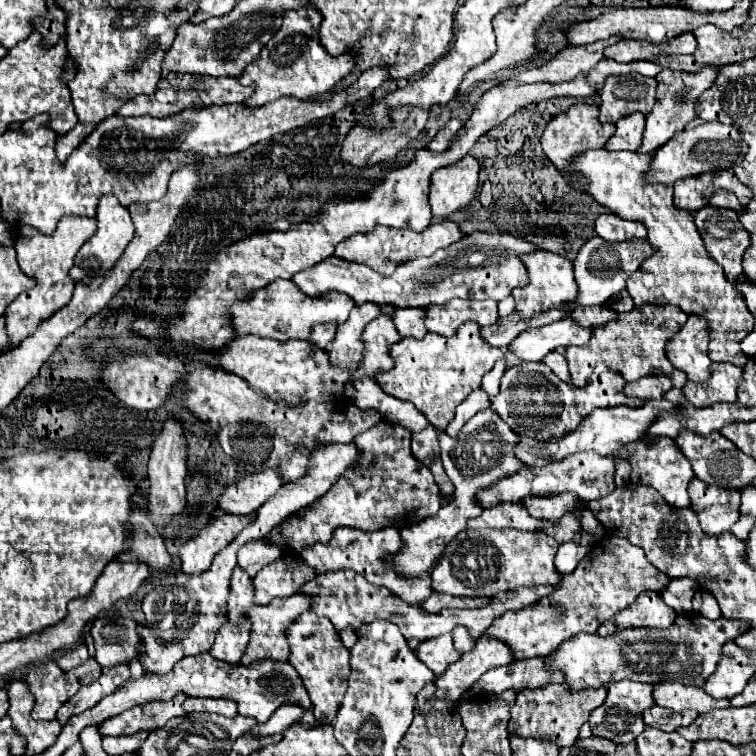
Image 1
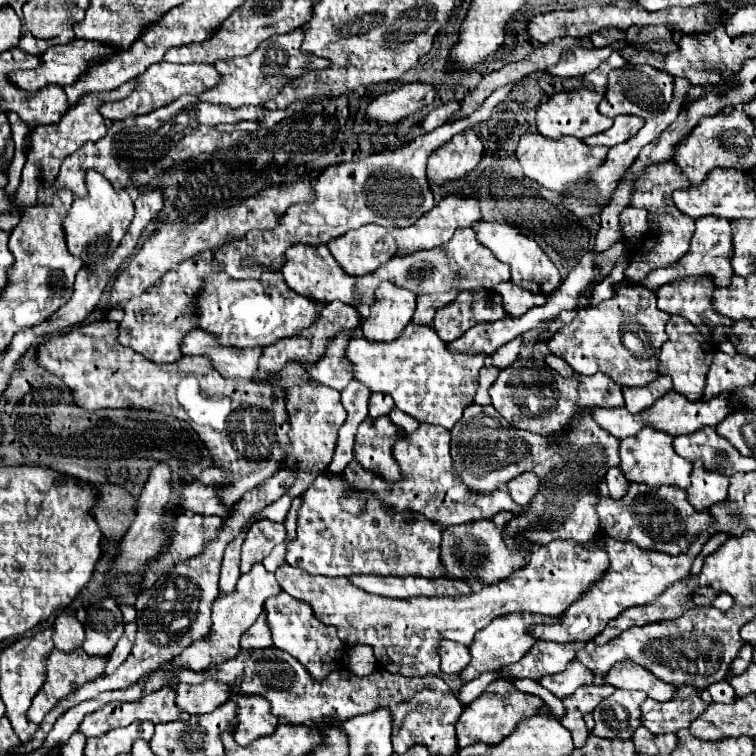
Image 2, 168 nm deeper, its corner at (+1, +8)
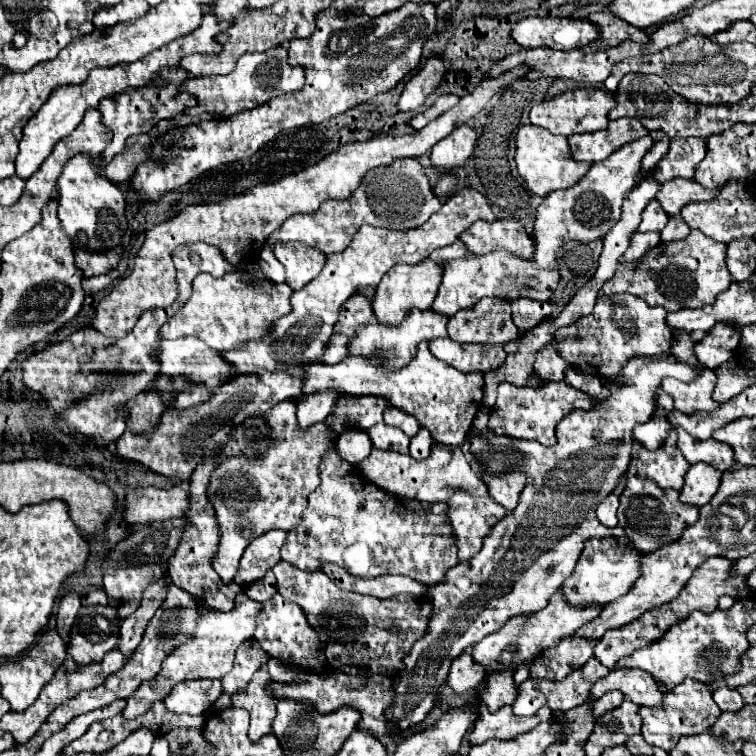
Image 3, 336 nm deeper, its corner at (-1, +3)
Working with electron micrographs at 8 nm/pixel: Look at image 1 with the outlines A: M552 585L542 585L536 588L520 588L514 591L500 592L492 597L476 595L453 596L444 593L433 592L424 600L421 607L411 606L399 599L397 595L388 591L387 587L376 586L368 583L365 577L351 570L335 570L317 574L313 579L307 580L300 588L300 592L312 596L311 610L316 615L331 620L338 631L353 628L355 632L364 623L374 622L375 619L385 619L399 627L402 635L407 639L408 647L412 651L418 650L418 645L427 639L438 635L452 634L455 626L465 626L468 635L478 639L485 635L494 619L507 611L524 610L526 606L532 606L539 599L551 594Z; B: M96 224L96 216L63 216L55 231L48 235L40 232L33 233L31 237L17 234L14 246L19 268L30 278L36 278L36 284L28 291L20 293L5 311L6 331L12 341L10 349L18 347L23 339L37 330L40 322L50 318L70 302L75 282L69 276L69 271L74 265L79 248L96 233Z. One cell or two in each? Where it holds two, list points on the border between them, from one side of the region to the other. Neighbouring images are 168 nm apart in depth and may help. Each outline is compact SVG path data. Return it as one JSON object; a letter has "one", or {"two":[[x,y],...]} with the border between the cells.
{"A":{"two":[[491,597],[490,602],[482,607],[450,607],[433,613],[421,607]]},"B":"one"}

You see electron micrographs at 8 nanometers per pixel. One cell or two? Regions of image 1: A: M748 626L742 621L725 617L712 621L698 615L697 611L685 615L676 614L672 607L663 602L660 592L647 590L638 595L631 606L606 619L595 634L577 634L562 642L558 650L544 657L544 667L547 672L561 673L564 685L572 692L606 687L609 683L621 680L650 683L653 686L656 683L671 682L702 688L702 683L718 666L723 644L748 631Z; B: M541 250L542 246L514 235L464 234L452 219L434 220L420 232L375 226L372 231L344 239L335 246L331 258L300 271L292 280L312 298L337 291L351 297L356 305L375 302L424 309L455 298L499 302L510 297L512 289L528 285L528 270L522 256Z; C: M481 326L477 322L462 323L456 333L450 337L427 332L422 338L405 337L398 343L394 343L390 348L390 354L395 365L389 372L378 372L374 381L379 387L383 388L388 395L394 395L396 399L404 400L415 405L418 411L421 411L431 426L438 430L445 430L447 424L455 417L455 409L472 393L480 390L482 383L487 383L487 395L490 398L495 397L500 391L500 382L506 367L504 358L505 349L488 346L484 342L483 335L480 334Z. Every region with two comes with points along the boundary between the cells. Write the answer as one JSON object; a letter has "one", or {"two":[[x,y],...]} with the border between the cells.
{"A":{"two":[[676,614],[672,623],[666,628],[633,626],[605,635],[595,632]]},"B":{"two":[[463,233],[456,241],[429,256],[403,261],[387,275],[333,254]]},"C":{"two":[[504,358],[501,358],[481,377]]}}

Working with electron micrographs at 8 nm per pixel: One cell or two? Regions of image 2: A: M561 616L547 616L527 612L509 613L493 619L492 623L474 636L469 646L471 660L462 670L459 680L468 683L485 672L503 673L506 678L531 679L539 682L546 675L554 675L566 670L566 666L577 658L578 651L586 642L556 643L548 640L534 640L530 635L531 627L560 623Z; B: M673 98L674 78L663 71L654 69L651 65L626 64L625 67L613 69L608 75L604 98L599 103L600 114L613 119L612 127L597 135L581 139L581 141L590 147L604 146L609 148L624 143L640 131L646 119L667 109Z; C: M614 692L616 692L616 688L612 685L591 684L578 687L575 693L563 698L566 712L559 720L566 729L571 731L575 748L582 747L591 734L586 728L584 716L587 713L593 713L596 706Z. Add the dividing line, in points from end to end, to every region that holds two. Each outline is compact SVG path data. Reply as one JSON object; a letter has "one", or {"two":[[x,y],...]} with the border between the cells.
{"A":{"two":[[536,641],[520,659],[506,665],[500,672]]},"B":{"two":[[613,119],[618,114],[636,114],[645,119]]},"C":"one"}

